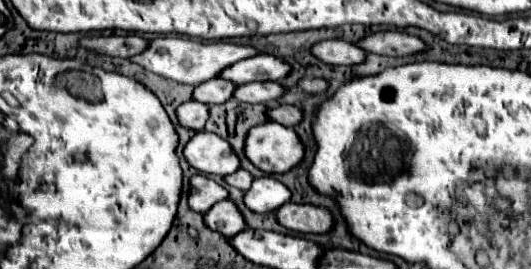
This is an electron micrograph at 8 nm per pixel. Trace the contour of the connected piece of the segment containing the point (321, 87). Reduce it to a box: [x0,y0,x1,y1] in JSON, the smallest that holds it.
[299,77,329,93]

